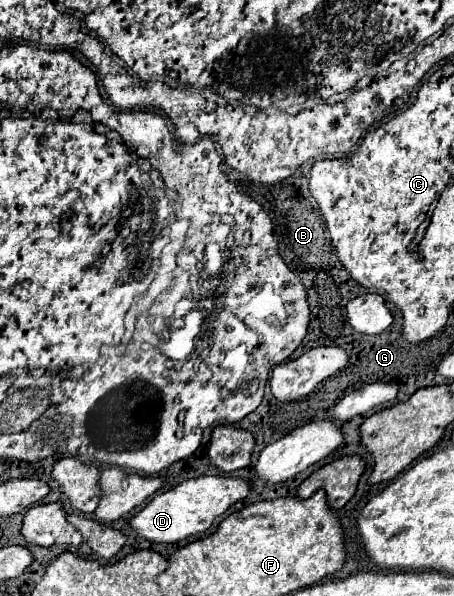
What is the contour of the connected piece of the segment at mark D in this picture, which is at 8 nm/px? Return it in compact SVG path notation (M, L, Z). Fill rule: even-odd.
M216 475L216 477L186 479L180 485L154 495L152 501L134 519L130 519L130 527L152 543L178 543L186 537L210 531L216 517L226 513L234 503L246 499L250 491L252 483L240 477Z

